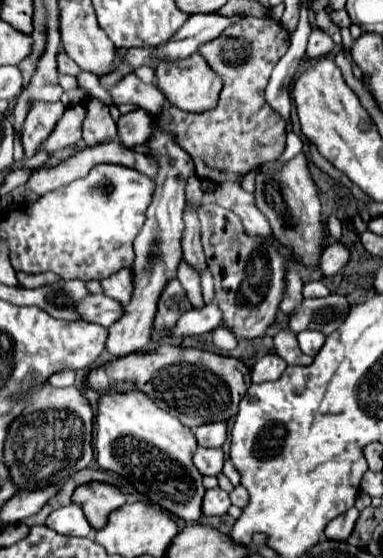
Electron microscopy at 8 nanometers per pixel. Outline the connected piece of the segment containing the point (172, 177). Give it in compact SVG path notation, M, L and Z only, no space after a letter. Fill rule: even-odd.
M159 128L155 130L155 136L149 140L149 148L159 162L161 170L155 178L157 190L155 198L147 210L147 220L139 236L135 238L135 290L131 302L125 306L125 314L119 322L109 326L109 338L107 338L107 350L115 358L125 358L129 354L139 352L149 344L151 336L151 322L155 316L155 302L159 298L159 290L163 290L163 282L171 278L171 274L177 274L177 266L181 262L181 234L183 234L183 210L185 210L185 180L195 174L191 166L191 158L173 142L173 138Z

